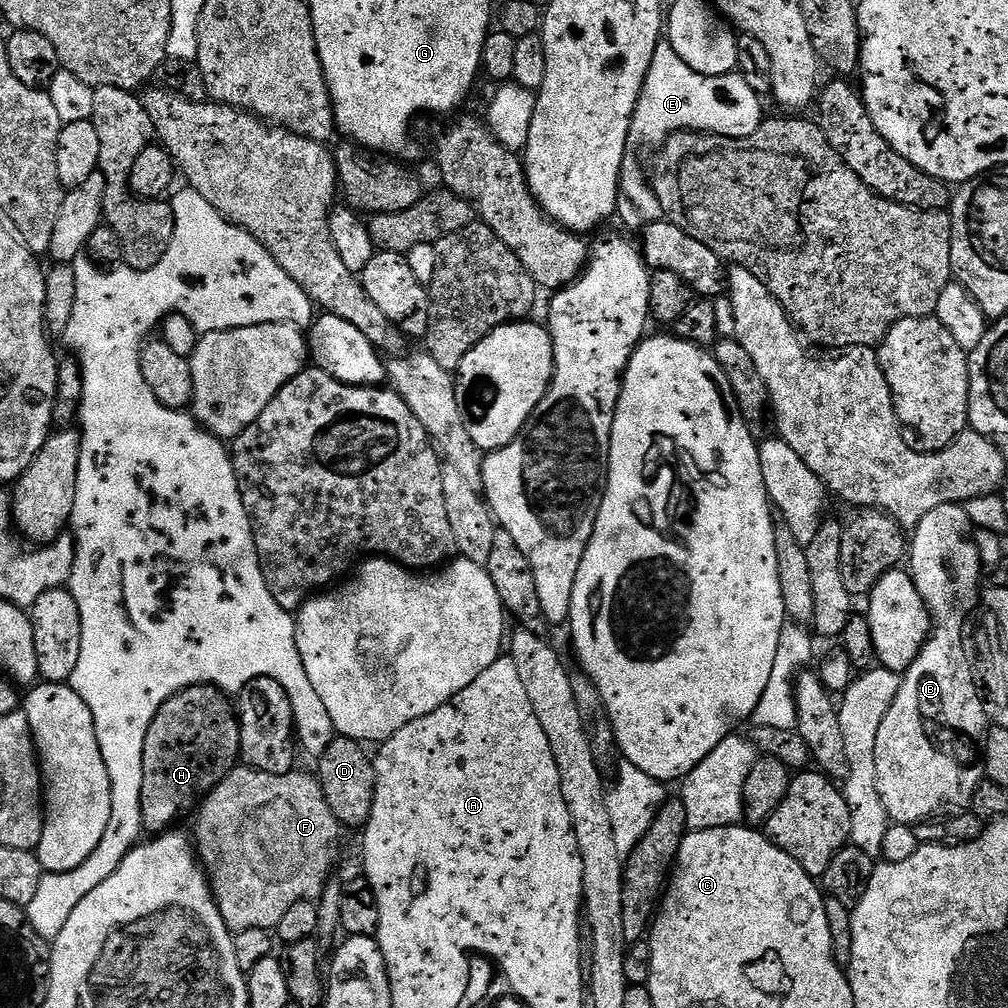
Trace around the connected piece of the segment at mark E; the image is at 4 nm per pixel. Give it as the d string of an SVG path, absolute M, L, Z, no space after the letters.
M668 42L656 47L646 82L632 115L631 139L659 146L674 132L702 132L714 136L750 138L765 119L762 98L735 71L724 76L696 73Z

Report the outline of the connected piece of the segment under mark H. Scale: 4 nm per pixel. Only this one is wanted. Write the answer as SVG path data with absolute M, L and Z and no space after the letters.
M199 684L169 698L158 710L142 750L142 822L144 832L163 834L175 829L188 811L237 767L240 722L229 693Z

